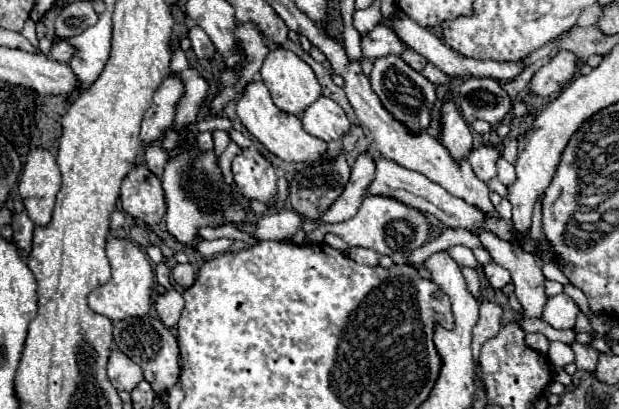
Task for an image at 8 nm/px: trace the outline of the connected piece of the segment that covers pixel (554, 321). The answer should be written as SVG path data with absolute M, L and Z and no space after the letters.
M557 294L547 300L541 320L551 324L557 330L567 330L567 328L573 328L577 312L579 312L577 304L567 294Z

